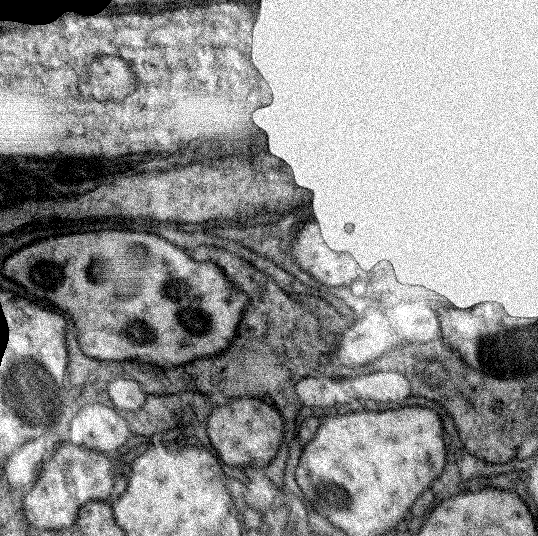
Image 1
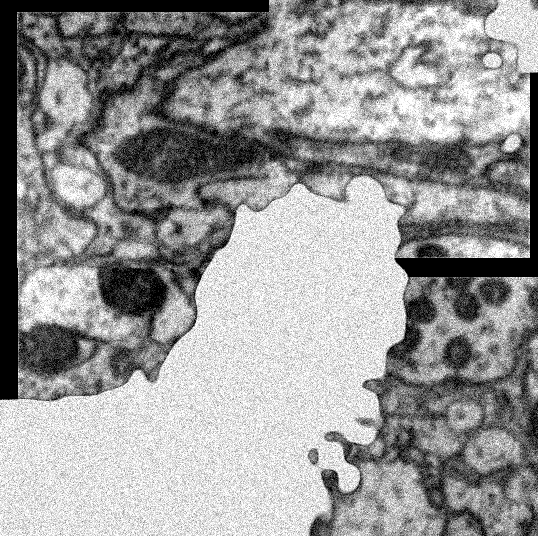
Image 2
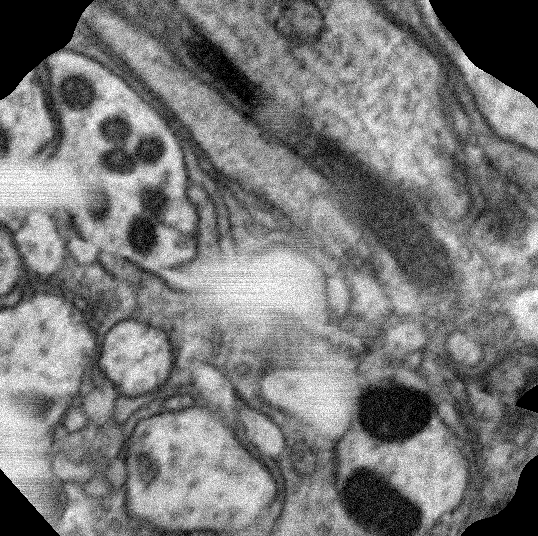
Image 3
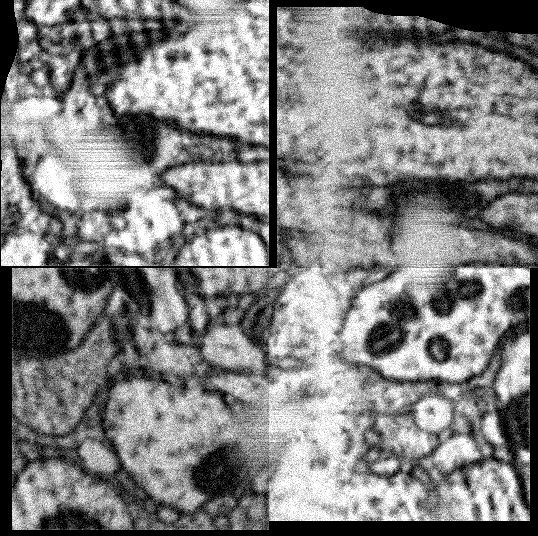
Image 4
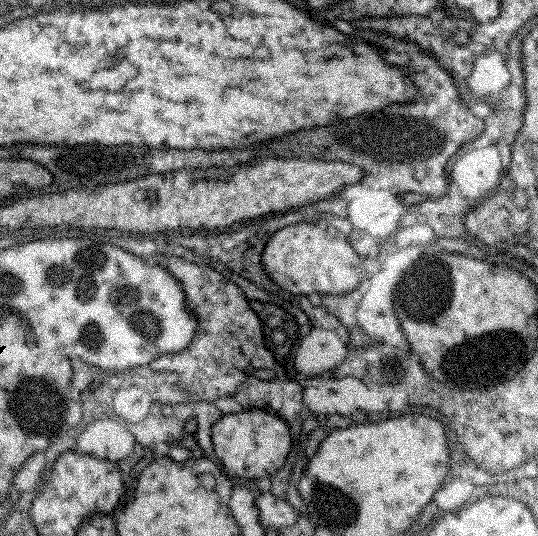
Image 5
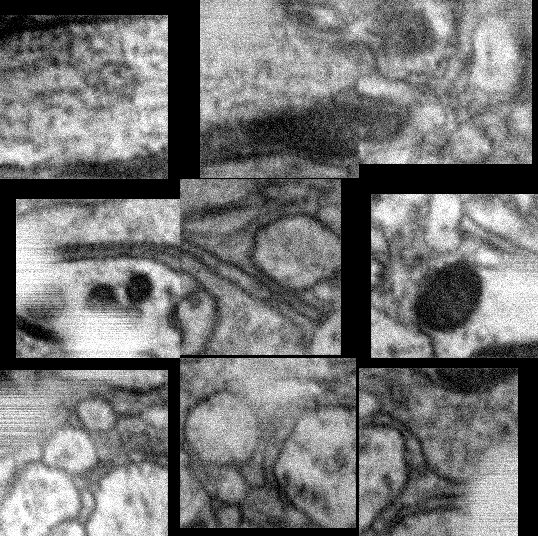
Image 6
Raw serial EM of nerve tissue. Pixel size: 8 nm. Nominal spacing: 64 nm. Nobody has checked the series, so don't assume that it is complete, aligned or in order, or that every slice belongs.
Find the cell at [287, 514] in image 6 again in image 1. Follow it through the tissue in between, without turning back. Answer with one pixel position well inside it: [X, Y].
[319, 525]

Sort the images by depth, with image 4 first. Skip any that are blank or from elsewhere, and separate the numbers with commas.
4, 5, 2, 1, 3, 6

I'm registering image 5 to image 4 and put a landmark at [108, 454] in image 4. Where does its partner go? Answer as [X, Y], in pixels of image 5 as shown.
[443, 491]

